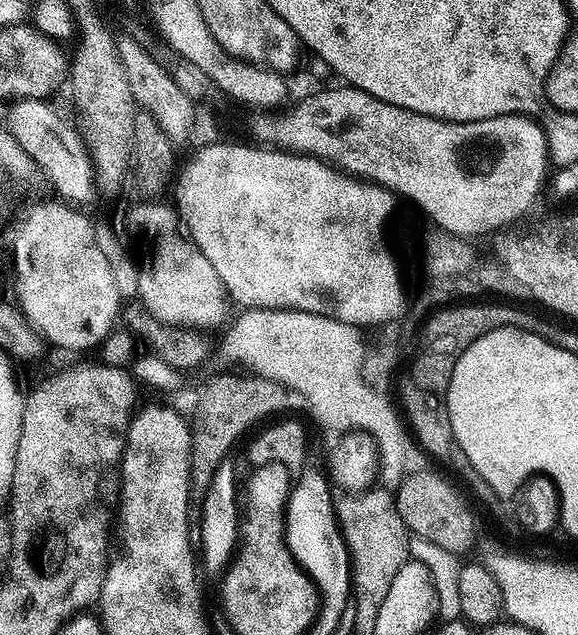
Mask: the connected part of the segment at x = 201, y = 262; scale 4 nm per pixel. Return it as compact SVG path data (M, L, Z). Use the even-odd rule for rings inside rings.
M170 223L162 225L161 230L156 230L149 241L151 253L148 254L147 261L143 260L139 264L140 281L156 280L157 283L163 284L164 288L163 296L147 296L143 304L147 307L148 314L152 316L150 318L152 321L188 330L211 328L214 324L221 323L223 319L224 321L228 319L227 287L221 282L217 270L213 270L213 262L209 262L209 258L201 254L194 240L188 238L182 231L179 233L175 227L174 223ZM179 284L183 284L187 292L199 292L199 296L179 296Z

